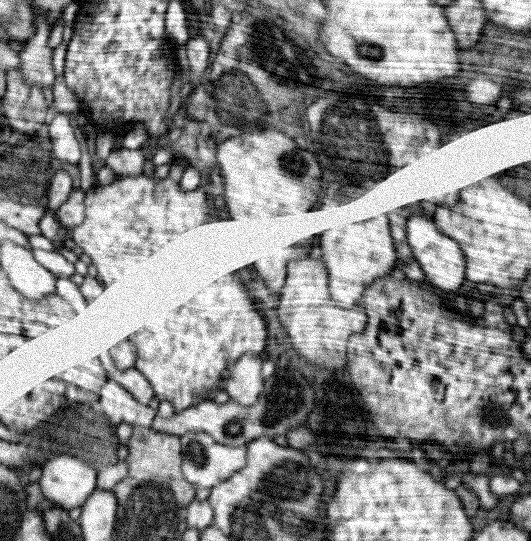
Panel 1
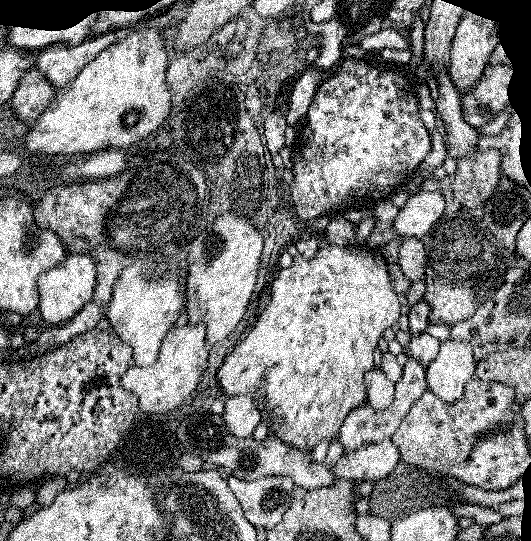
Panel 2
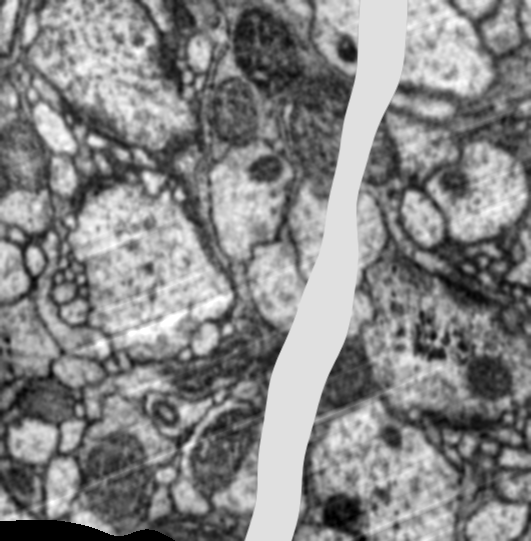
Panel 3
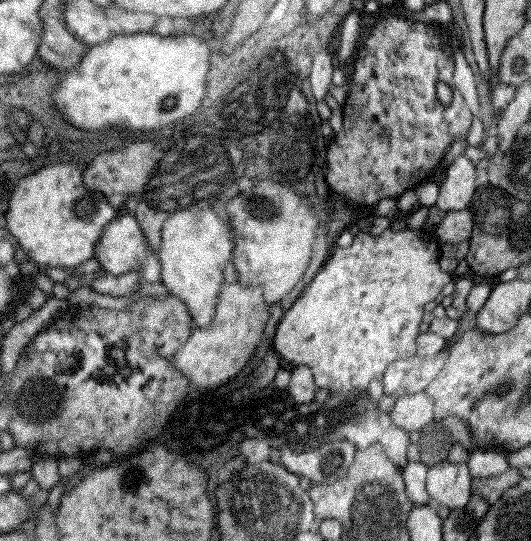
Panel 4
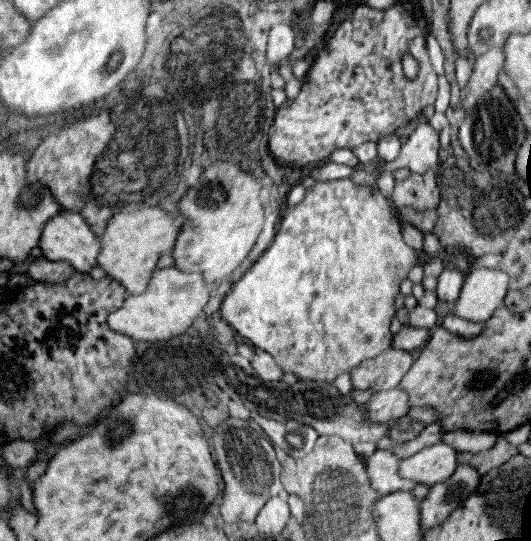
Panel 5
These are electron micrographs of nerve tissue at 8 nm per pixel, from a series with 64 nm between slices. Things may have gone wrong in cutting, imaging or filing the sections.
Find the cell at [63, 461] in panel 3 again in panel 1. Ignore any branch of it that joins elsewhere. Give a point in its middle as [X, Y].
[97, 516]

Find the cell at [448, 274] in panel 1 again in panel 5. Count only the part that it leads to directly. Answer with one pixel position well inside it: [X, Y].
[68, 241]

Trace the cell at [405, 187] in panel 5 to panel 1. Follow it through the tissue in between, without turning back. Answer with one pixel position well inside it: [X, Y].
[58, 193]

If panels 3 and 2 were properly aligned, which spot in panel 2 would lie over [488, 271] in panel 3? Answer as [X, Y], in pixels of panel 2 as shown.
[5, 340]

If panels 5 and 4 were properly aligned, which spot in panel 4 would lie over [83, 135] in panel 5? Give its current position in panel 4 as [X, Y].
[137, 154]

